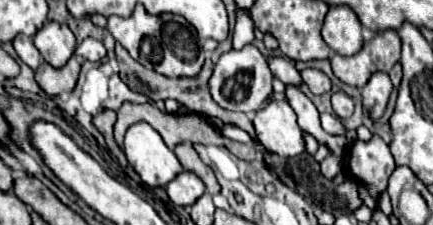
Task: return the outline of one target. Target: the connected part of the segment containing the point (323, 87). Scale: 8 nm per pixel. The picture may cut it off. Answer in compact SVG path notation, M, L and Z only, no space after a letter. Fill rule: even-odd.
M305 68L301 72L301 78L303 82L309 86L309 90L313 94L325 94L331 90L331 80L321 72L321 70L315 70L315 68Z

